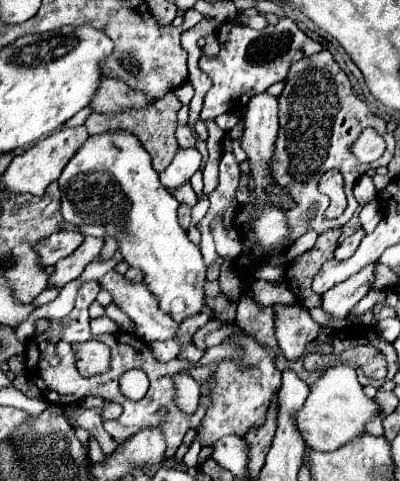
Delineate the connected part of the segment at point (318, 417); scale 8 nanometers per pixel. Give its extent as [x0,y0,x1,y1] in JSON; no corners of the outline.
[292,363,378,451]

